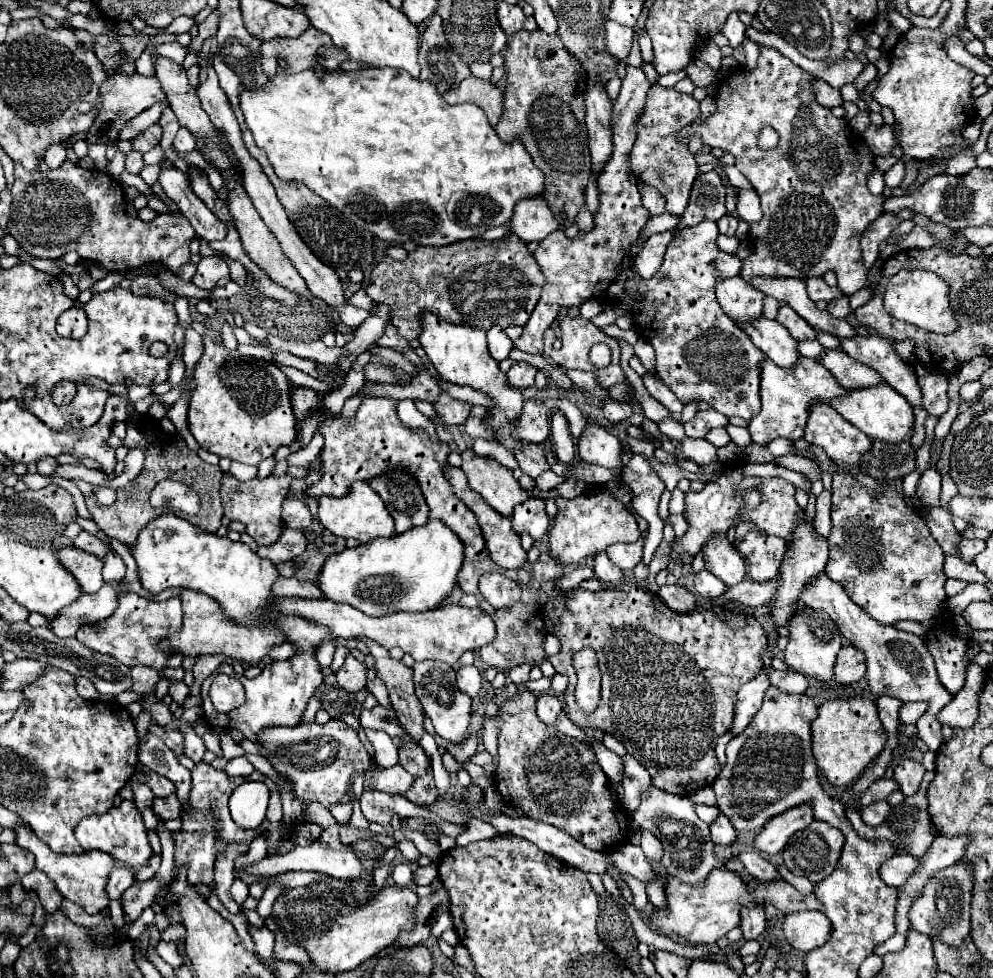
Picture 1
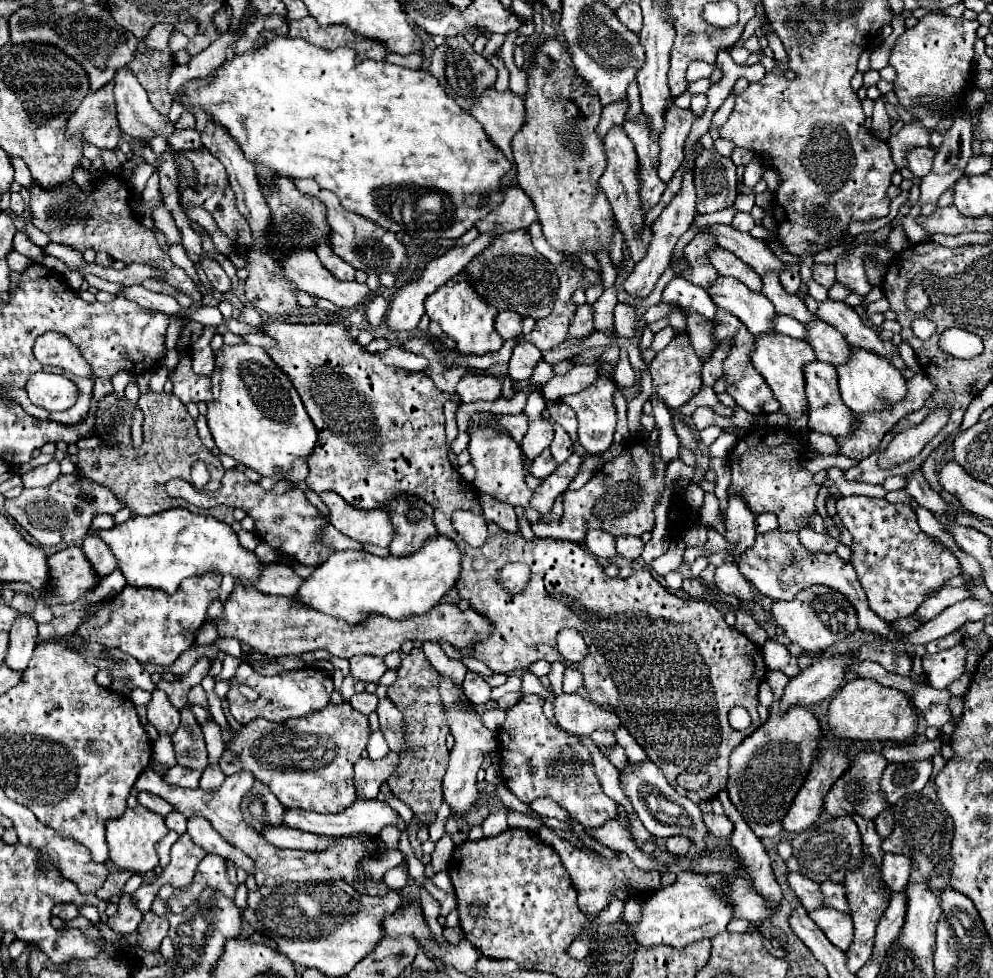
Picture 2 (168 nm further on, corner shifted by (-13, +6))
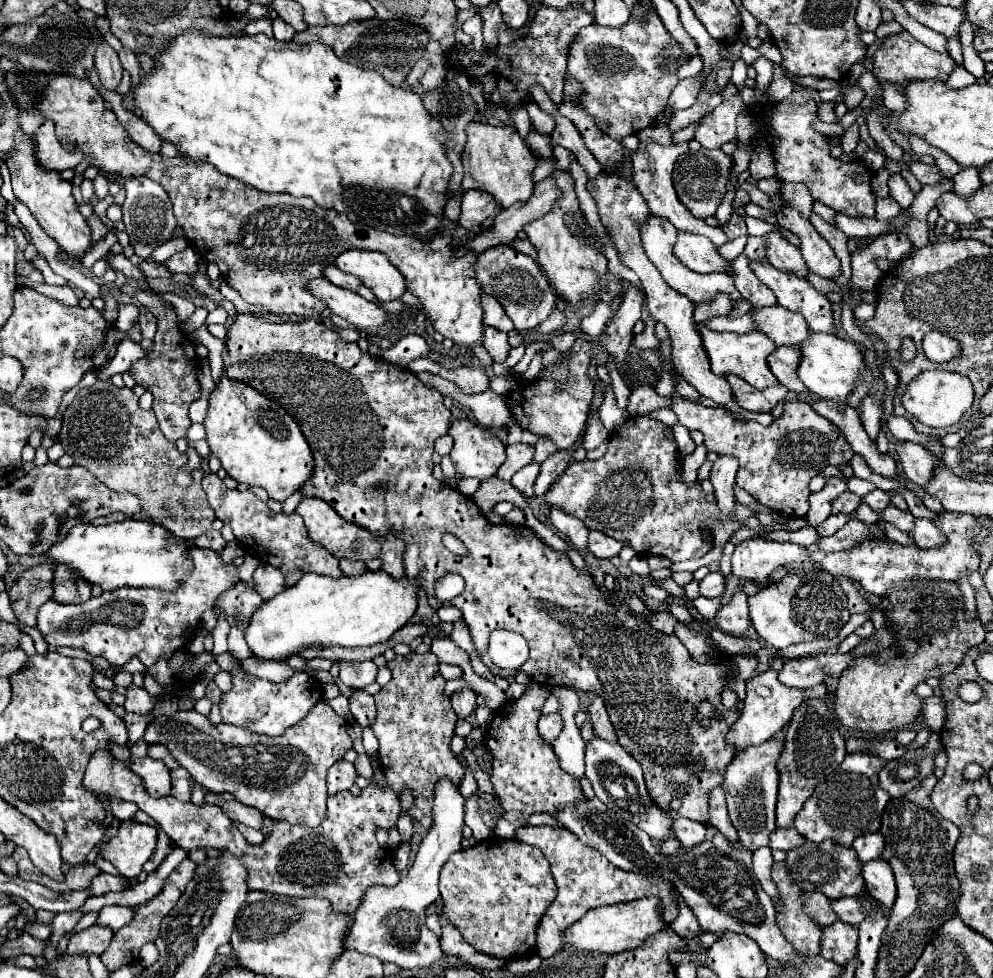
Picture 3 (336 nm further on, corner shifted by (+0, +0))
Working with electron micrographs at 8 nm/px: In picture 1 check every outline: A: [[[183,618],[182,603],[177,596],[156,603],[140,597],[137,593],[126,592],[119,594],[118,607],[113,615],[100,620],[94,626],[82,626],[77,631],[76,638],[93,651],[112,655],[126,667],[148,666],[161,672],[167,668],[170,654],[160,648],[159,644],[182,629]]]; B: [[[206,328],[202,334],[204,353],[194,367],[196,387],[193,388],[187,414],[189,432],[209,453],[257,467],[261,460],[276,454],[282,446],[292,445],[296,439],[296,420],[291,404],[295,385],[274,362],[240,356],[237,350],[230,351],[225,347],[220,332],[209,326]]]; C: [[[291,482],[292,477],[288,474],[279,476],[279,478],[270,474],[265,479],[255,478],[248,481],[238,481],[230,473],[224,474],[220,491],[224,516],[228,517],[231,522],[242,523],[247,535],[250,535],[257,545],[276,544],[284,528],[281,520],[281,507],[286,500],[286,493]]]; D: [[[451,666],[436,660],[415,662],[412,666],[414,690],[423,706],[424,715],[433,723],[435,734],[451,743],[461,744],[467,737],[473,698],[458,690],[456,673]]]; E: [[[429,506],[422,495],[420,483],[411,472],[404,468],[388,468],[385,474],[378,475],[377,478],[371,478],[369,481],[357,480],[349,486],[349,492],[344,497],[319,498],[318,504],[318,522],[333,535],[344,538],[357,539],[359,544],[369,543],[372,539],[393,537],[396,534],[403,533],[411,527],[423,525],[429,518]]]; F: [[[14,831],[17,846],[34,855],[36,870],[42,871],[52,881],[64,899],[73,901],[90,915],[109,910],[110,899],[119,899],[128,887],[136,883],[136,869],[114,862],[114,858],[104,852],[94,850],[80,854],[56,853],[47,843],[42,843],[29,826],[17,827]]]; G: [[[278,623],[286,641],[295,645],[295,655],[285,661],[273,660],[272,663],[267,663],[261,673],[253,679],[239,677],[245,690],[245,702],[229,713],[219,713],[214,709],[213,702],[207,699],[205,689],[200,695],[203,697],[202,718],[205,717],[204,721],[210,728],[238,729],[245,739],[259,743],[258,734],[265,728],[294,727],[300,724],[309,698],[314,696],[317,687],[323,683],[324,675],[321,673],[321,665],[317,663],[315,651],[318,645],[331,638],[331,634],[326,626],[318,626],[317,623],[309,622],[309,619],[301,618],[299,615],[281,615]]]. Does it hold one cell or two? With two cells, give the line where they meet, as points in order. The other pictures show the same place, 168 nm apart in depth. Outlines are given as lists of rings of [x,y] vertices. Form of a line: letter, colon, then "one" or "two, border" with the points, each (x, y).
A: one
B: one
C: one
D: one
E: two, border (368, 482), (370, 488), (381, 499), (385, 508), (392, 516), (396, 533)
F: two, border (117, 863), (109, 873), (107, 881), (106, 891), (110, 898)
G: one

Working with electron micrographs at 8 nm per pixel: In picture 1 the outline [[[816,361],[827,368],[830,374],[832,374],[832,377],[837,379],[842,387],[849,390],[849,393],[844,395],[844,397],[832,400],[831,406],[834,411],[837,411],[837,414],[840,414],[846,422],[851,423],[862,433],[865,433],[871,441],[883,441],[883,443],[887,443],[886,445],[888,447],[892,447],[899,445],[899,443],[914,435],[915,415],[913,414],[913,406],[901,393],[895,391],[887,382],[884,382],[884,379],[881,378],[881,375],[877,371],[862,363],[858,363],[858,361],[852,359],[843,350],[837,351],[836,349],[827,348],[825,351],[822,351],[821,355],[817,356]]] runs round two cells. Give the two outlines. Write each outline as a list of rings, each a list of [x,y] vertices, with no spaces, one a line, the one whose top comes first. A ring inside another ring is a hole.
[[[827,348],[817,356],[816,361],[827,368],[832,377],[848,390],[867,389],[867,387],[876,387],[884,382],[877,371],[858,363],[843,350]]]
[[[887,382],[876,387],[867,387],[867,389],[849,390],[844,397],[833,399],[831,406],[846,422],[865,433],[871,441],[883,441],[888,447],[899,445],[915,433],[913,406]]]

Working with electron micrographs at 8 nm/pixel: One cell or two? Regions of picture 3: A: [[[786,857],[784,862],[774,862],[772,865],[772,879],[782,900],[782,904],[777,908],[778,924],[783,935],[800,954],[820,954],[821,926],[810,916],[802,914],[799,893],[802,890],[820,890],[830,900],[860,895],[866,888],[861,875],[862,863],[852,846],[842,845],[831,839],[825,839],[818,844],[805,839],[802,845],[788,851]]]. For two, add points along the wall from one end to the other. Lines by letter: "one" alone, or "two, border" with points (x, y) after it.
A: two, border (784, 861), (788, 876), (801, 890)

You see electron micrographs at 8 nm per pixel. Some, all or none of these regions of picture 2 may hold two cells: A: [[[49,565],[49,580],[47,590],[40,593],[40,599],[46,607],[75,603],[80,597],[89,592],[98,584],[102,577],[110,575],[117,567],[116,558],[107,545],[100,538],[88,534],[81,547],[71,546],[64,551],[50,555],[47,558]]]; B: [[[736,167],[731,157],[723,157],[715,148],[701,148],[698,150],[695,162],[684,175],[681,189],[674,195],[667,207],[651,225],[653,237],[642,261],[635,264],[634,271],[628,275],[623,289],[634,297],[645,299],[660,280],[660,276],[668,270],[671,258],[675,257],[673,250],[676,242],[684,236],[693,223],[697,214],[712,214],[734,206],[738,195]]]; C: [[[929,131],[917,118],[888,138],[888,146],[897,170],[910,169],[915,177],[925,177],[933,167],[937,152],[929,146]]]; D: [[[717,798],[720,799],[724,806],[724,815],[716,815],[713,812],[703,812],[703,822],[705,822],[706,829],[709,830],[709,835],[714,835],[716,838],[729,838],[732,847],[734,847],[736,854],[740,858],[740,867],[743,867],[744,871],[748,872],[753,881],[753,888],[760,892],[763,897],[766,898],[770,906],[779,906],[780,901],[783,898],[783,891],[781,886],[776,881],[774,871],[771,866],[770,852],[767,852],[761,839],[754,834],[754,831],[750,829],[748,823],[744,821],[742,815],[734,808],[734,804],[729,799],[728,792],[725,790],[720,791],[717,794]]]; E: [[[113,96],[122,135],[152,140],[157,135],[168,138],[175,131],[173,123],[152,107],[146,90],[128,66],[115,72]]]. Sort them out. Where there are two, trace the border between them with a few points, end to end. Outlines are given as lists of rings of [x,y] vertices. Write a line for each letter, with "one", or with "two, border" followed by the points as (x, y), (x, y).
A: two, border (81, 547), (85, 558), (93, 568), (97, 580)
B: two, border (691, 167), (696, 196), (695, 211), (697, 213)
C: two, border (929, 146), (914, 147), (905, 156), (907, 167)
D: two, border (725, 814), (733, 824), (729, 837)
E: one

